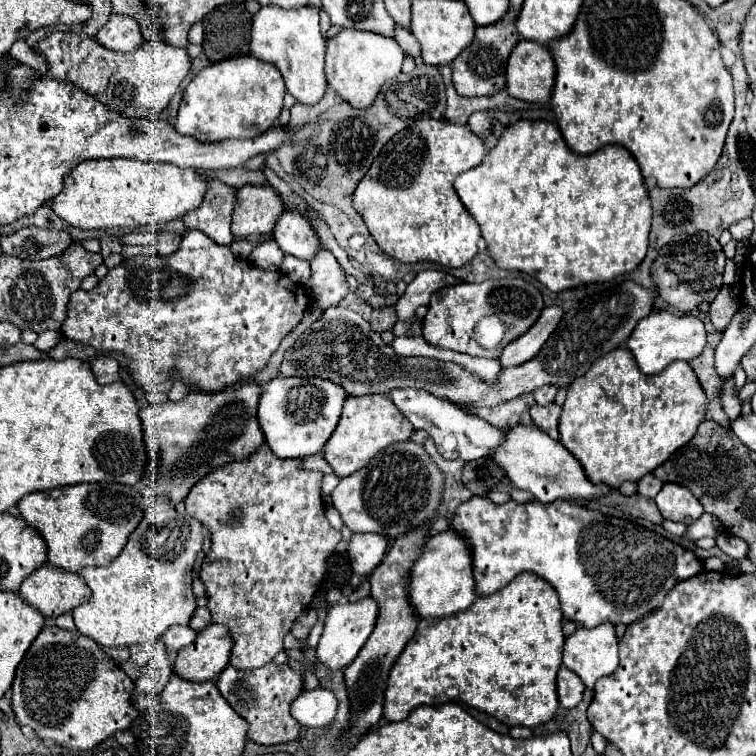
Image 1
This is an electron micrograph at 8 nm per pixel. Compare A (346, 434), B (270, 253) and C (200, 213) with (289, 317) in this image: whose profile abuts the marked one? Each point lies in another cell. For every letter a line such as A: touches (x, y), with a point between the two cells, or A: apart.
A: apart
B: touches (259, 267)
C: touches (209, 236)

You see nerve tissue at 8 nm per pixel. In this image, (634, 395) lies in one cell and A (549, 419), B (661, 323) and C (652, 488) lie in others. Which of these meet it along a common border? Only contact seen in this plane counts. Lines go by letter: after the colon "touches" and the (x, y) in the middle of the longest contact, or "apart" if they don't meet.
A: touches (558, 424)
B: touches (647, 373)
C: touches (644, 475)

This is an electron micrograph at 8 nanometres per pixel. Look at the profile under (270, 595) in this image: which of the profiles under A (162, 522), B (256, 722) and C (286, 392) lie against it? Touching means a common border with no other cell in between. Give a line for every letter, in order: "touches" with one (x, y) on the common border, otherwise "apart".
A: touches (196, 519)
B: touches (249, 668)
C: touches (277, 455)

